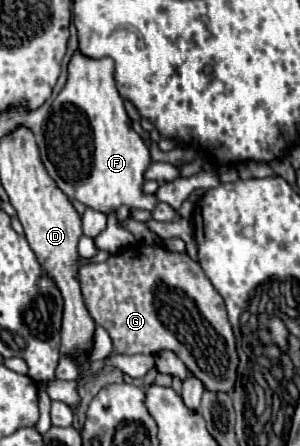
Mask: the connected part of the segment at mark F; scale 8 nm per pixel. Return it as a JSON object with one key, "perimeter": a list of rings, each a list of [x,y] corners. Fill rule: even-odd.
{"perimeter":[[[79,50],[71,56],[67,64],[67,82],[63,90],[57,94],[51,106],[51,116],[45,120],[41,128],[41,160],[49,172],[49,176],[57,182],[57,186],[73,200],[83,202],[89,208],[101,210],[105,214],[117,212],[117,220],[127,220],[131,208],[155,208],[157,198],[153,194],[143,194],[143,174],[151,164],[149,148],[141,140],[141,136],[131,128],[131,120],[125,112],[123,98],[115,86],[113,78],[113,60],[111,58],[87,58]]]}

